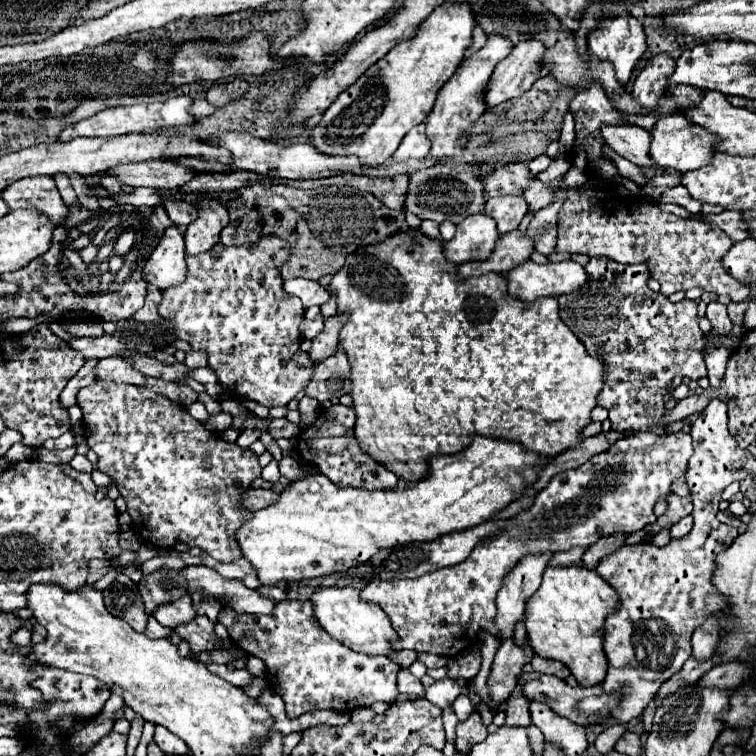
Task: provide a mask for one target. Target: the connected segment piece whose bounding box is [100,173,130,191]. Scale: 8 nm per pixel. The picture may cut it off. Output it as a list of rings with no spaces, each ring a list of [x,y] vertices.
[[[108,173],[108,175],[104,175],[104,179],[100,181],[100,185],[102,185],[102,187],[106,187],[108,191],[130,191],[126,185],[122,185],[122,183],[120,183],[114,175],[110,175],[110,173]]]

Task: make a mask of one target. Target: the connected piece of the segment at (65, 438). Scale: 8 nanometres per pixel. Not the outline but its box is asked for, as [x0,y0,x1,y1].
[44,431,75,450]

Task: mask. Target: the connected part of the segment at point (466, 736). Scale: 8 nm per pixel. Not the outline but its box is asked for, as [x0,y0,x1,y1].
[456,713,488,755]

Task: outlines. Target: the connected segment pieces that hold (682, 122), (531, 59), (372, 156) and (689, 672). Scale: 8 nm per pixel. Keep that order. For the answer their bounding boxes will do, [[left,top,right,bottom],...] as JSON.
[[650,113,720,173],[484,41,544,107],[310,3,476,167],[656,657,712,707]]

